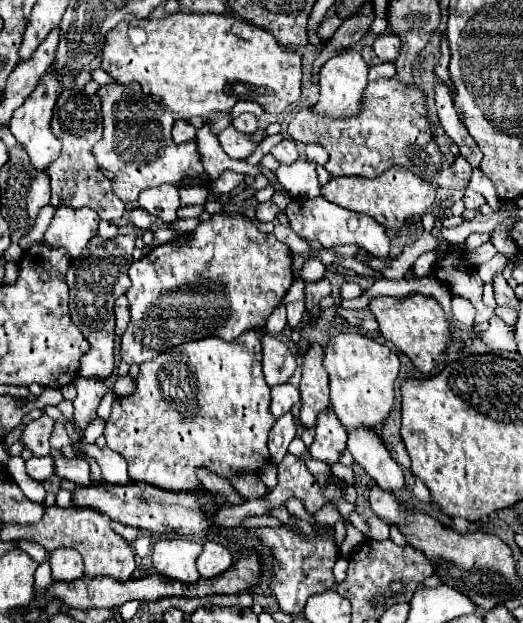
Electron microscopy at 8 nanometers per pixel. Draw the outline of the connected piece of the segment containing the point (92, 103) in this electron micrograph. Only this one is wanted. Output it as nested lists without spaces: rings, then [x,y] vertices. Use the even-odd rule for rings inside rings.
[[[65,89],[57,99],[51,129],[53,129],[53,135],[63,143],[59,159],[53,161],[47,169],[51,177],[51,205],[53,207],[61,207],[61,205],[91,207],[99,213],[101,219],[107,219],[107,221],[115,221],[123,217],[125,205],[121,203],[121,199],[117,199],[117,195],[113,195],[111,181],[101,173],[93,155],[93,145],[101,139],[101,133],[103,133],[99,97],[83,95],[75,89]]]

